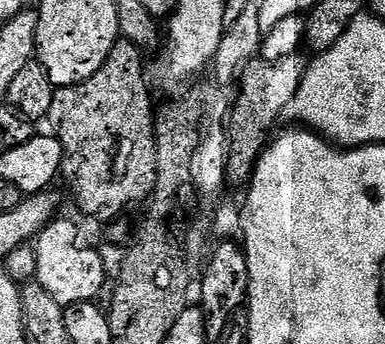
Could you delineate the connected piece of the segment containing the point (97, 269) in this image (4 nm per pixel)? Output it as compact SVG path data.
M61 218L43 228L34 251L38 257L37 285L43 286L65 308L73 302L89 302L99 297L97 294L106 282L106 266L92 247L82 243L77 224Z

